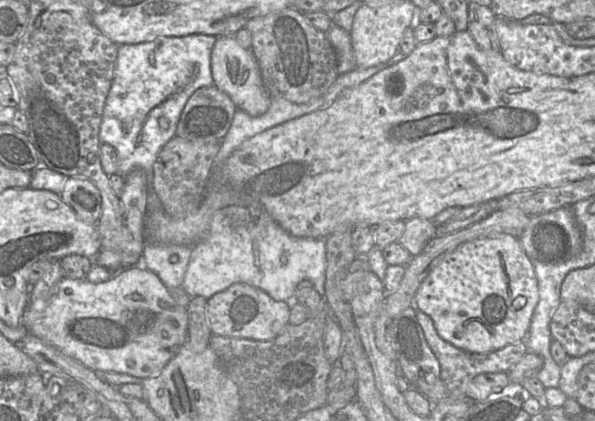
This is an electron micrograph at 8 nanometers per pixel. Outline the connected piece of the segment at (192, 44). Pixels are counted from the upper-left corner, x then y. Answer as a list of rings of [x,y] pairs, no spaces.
[[[190,34],[187,36],[158,37],[155,40],[149,42],[142,42],[137,44],[120,44],[118,46],[118,54],[114,70],[114,77],[104,106],[99,131],[99,139],[101,141],[101,144],[102,143],[109,144],[116,149],[118,153],[119,175],[125,177],[133,169],[137,168],[143,169],[146,175],[151,175],[153,165],[157,159],[159,152],[167,142],[169,142],[176,136],[177,124],[188,99],[197,89],[202,87],[208,87],[213,84],[213,78],[211,73],[211,52],[216,40],[217,37],[214,35]]]

